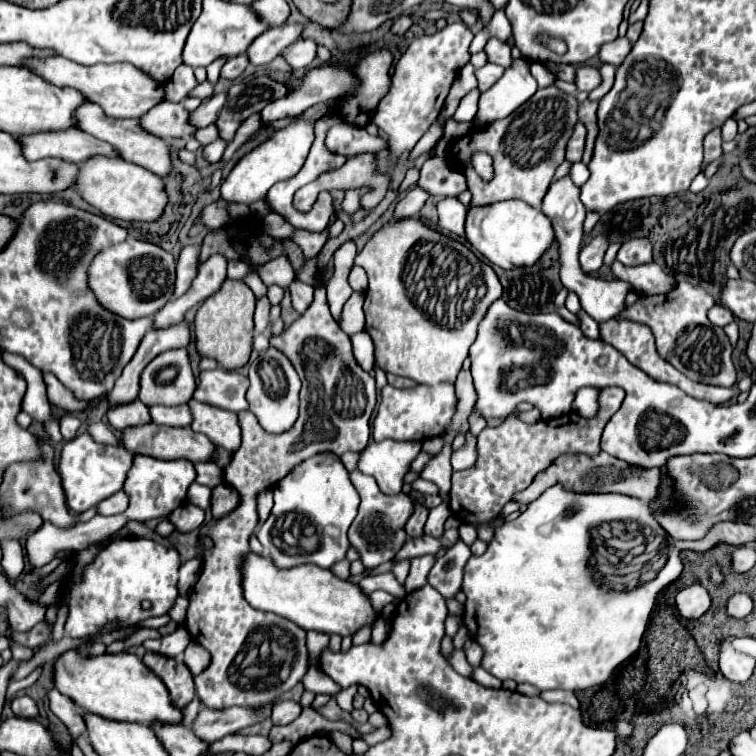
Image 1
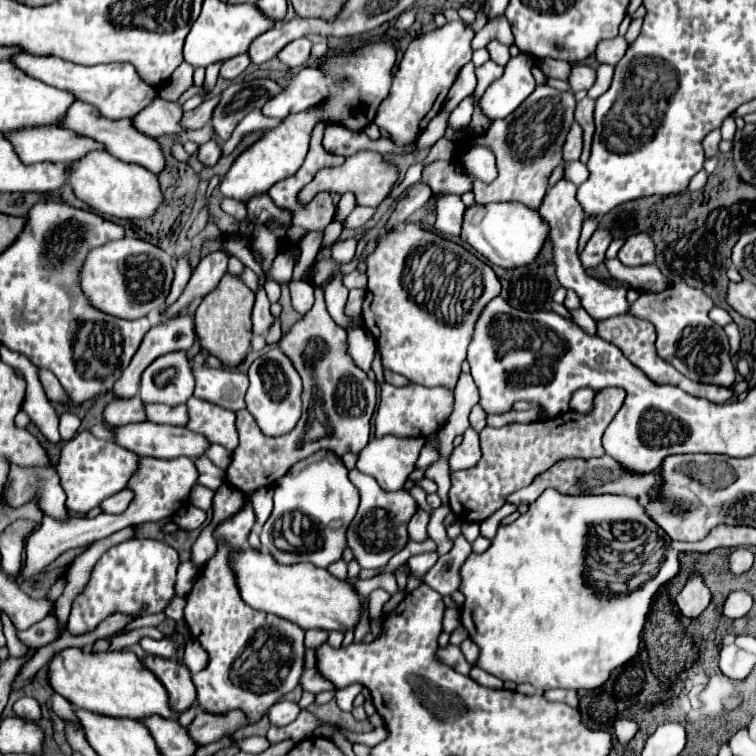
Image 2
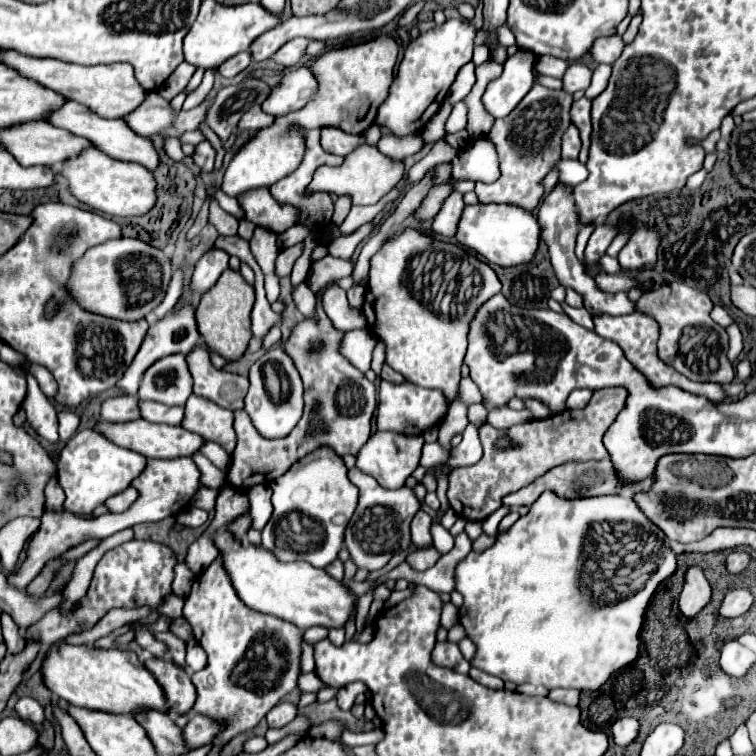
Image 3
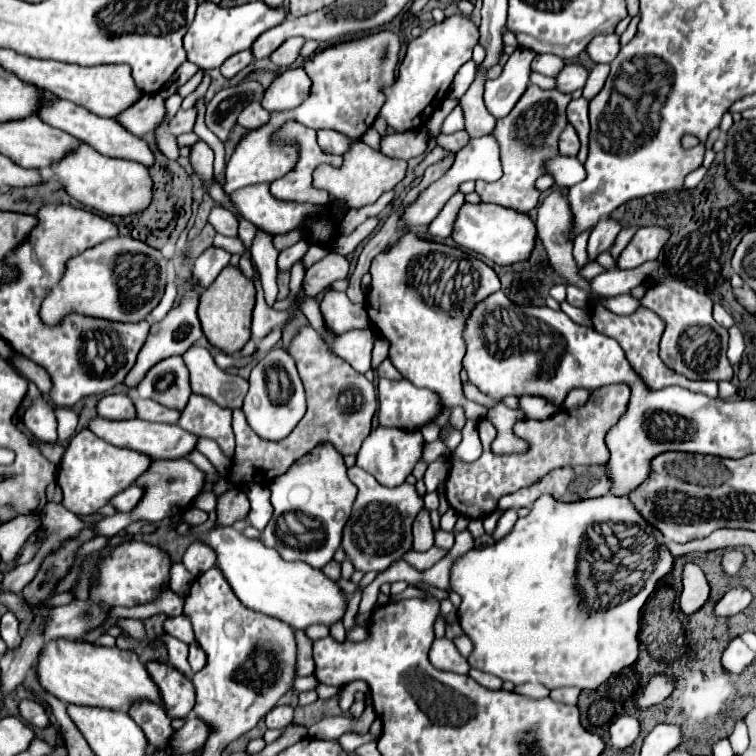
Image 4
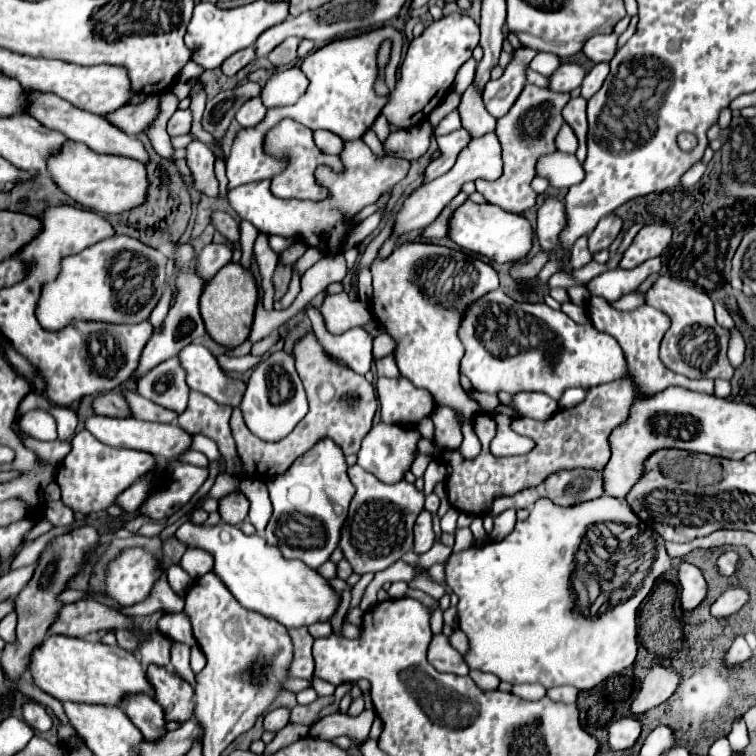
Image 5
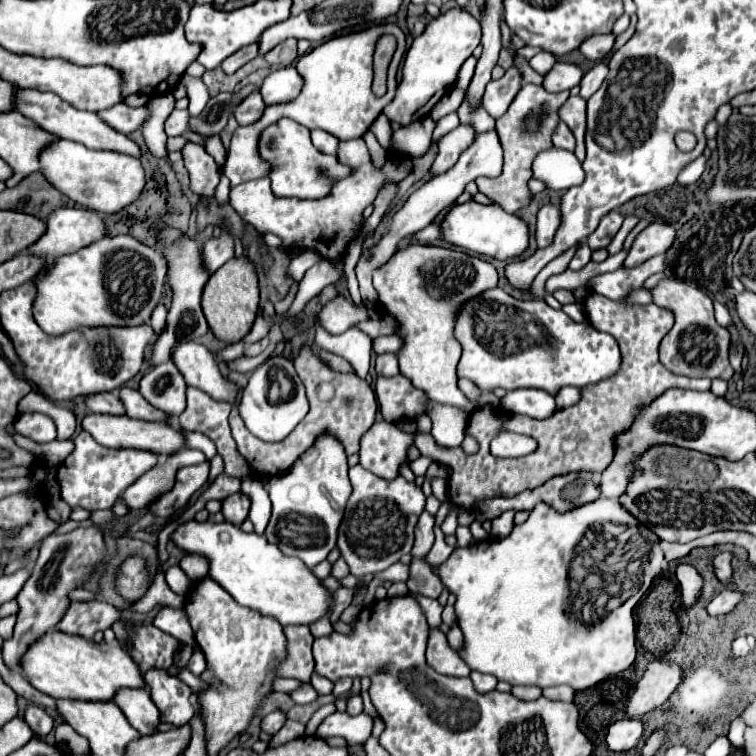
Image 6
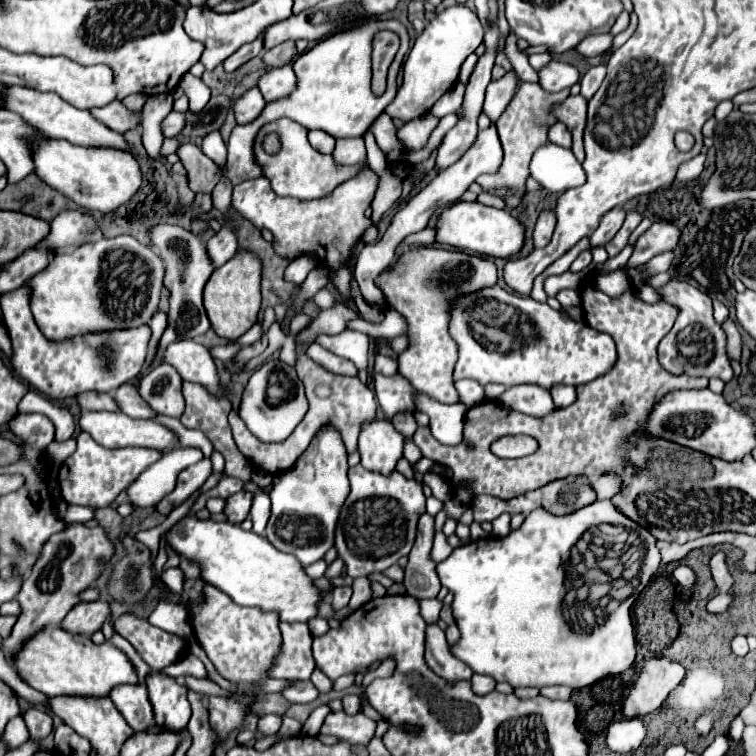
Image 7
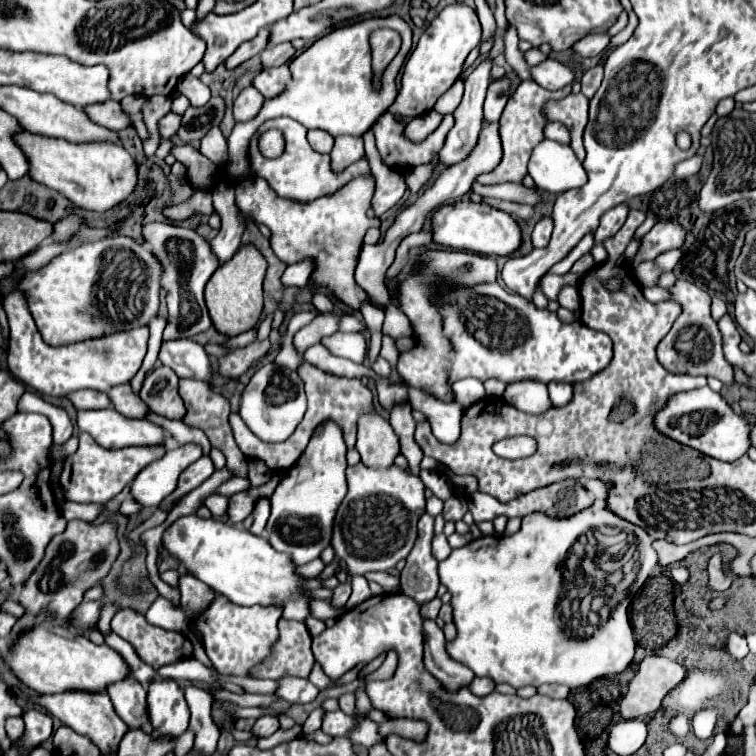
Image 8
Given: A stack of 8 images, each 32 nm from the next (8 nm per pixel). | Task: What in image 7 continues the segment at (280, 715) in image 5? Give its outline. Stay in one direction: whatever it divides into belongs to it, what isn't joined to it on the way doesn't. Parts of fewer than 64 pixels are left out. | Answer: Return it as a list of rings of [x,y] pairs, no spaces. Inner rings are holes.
[[[266,714],[258,720],[258,732],[264,734],[264,736],[270,736],[270,734],[276,734],[282,726],[282,718],[278,714]]]

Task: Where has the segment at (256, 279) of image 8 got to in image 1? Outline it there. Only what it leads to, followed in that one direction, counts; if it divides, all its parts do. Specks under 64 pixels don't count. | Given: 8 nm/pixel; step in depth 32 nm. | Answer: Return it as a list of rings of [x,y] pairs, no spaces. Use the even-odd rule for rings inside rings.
[[[226,278],[224,284],[220,286],[220,292],[208,296],[208,300],[204,300],[196,312],[194,334],[196,334],[198,354],[216,358],[218,364],[226,370],[242,368],[252,352],[254,304],[256,304],[256,296],[242,280]]]

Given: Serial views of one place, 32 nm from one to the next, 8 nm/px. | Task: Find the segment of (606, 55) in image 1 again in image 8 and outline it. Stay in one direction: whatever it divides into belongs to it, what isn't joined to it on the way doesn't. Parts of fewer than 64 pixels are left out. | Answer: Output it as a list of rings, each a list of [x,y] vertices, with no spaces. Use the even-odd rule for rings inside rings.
[[[588,34],[580,38],[576,44],[572,44],[572,50],[582,58],[592,58],[600,54],[608,46],[608,42],[610,42],[608,34]]]

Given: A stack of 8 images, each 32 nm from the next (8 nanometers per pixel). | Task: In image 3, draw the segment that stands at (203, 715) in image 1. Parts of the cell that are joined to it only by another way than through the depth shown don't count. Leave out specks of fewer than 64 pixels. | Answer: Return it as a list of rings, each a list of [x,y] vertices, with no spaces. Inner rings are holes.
[[[196,712],[190,714],[188,724],[182,728],[184,732],[184,740],[188,740],[188,748],[200,748],[210,744],[210,740],[222,730],[222,726],[206,716],[200,716]]]

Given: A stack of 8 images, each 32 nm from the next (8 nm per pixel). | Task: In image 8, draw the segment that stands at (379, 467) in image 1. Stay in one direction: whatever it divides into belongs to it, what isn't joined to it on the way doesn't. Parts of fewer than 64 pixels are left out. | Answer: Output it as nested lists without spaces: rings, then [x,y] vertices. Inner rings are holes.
[[[376,408],[366,412],[358,420],[358,438],[356,450],[366,466],[390,466],[394,464],[396,454],[400,452],[400,442],[390,422],[382,418]]]

